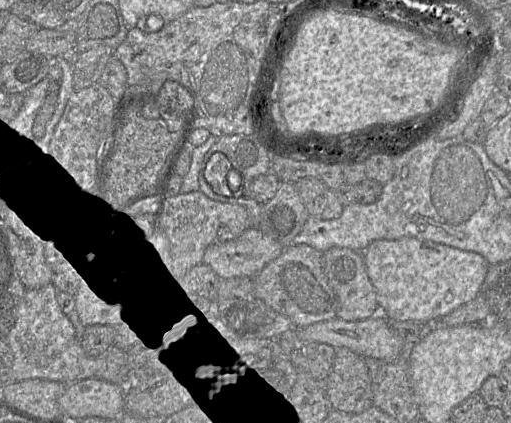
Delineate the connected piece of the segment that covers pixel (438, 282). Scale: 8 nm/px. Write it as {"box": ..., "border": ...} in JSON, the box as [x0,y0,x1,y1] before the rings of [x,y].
{"box":[364,237,489,323],"border":[[[405,237],[396,240],[376,240],[364,250],[366,269],[379,295],[381,314],[388,320],[433,323],[481,293],[489,264],[478,253],[463,251],[444,244]]]}

